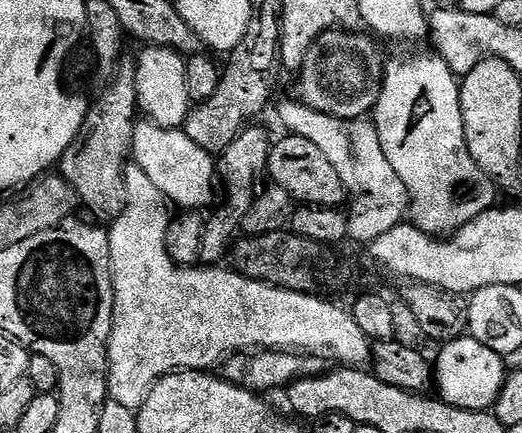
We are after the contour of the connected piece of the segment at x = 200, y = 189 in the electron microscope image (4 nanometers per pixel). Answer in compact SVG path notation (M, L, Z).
M149 119L139 120L134 129L131 158L173 206L194 211L204 209L200 207L211 201L214 185L218 183L215 158L207 148L194 143L181 128L160 127Z

